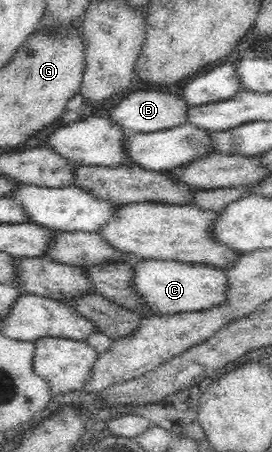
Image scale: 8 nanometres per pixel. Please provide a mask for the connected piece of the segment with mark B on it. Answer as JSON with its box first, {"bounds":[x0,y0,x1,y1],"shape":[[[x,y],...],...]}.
{"bounds":[107,90,191,133],"shape":[[[136,90],[123,98],[119,104],[110,109],[107,117],[117,120],[122,127],[131,133],[152,133],[169,130],[188,122],[188,112],[191,105],[183,96],[163,93],[159,90]]]}

